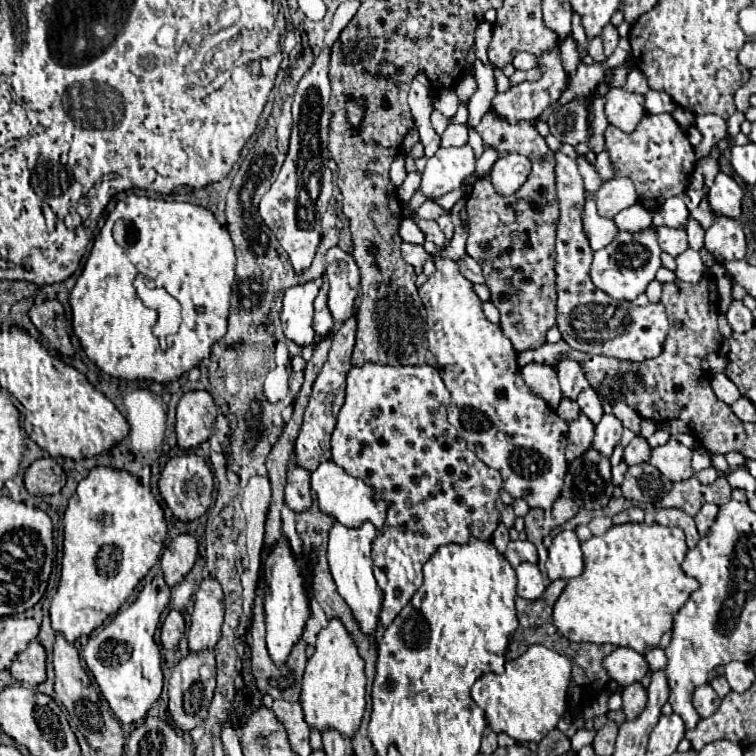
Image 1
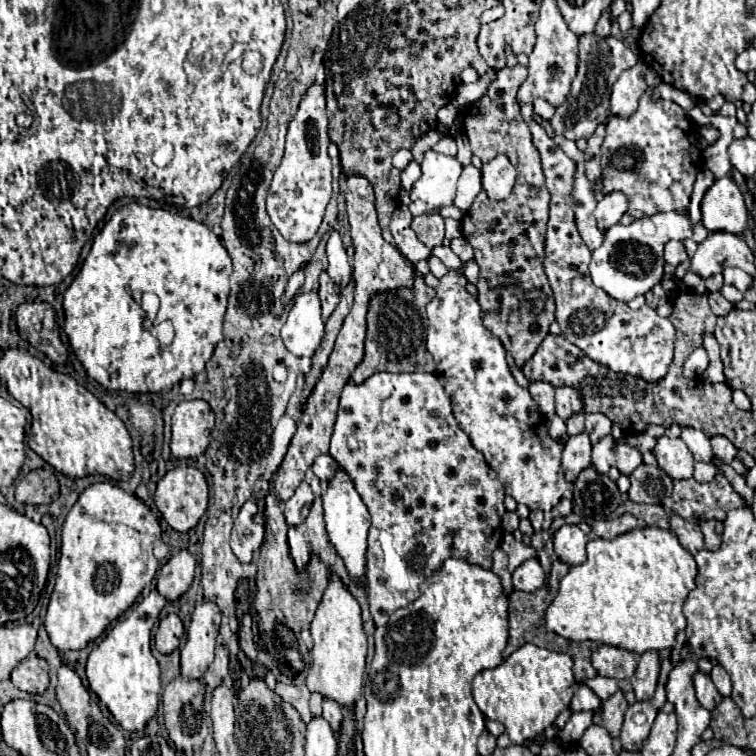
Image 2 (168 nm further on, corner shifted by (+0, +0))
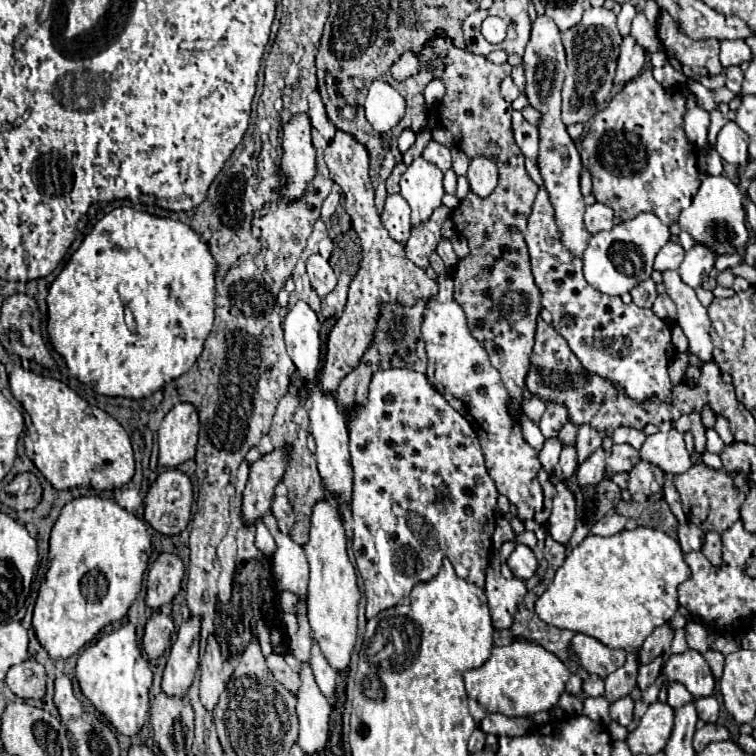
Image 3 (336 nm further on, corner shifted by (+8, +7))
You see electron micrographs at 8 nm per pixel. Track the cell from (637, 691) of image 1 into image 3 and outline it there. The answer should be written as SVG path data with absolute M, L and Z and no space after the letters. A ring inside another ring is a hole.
M666 622L664 626L658 626L658 628L646 638L646 642L642 644L642 648L638 650L640 664L648 664L648 662L654 660L656 656L660 656L664 650L668 650L670 644L672 644L672 638L674 638L674 630L672 630L670 622Z

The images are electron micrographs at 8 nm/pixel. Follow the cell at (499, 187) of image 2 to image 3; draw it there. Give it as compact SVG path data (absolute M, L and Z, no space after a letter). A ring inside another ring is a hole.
M474 158L468 166L468 174L466 174L468 182L470 182L470 190L480 196L480 198L486 198L494 188L496 188L496 182L498 182L498 170L496 170L496 164L488 158Z

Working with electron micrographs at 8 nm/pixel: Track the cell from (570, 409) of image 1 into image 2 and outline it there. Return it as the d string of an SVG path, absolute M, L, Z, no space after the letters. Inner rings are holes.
M580 411L580 413L574 413L568 421L566 421L566 425L568 425L568 435L578 435L578 433L582 433L584 431L584 413Z

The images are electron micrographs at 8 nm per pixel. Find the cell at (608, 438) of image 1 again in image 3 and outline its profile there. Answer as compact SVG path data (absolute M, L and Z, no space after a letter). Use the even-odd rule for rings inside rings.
M596 450L586 462L582 462L578 466L578 484L580 486L596 486L602 478L604 478L604 468L606 468L606 462L604 462L604 450Z

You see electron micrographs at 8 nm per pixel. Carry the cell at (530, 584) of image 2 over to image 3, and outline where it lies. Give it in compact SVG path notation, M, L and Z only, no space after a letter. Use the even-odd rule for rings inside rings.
M516 544L516 548L512 550L512 554L506 562L508 562L508 568L512 570L512 574L520 580L532 578L536 568L538 568L538 560L526 544Z

